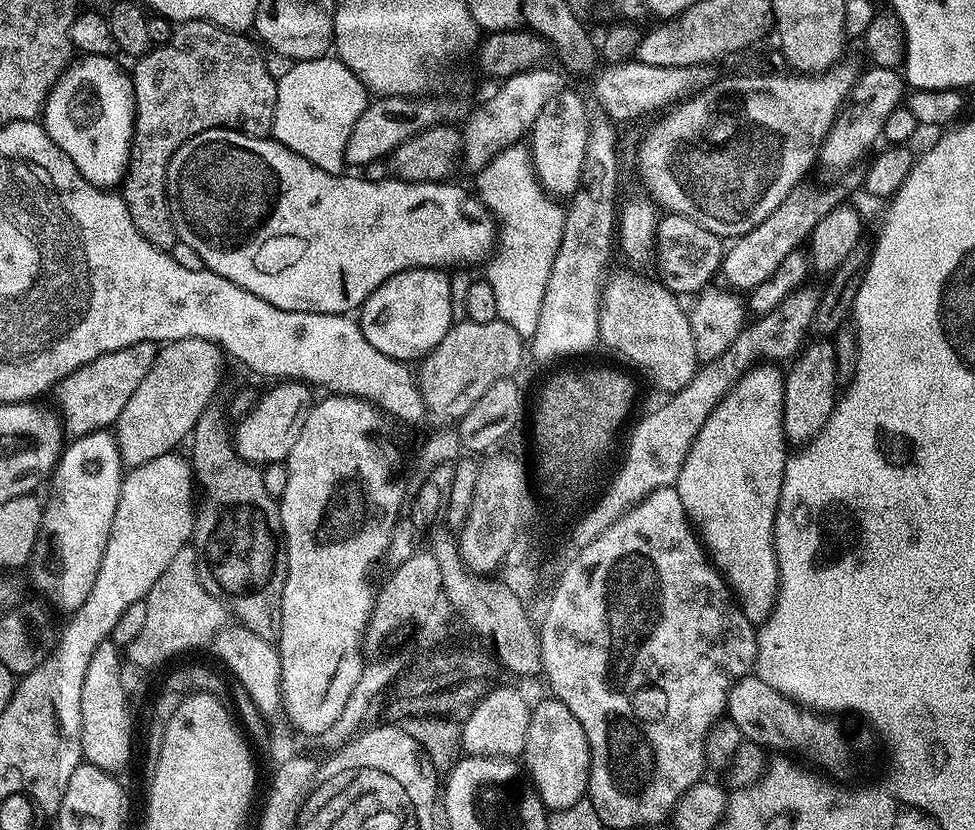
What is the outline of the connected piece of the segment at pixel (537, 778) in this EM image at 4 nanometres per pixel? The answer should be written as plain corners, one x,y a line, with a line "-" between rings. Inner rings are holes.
547,699
532,708
522,763
531,776
532,784
545,809
557,812
566,810
568,806
574,806
574,802
587,797
592,759
590,746
586,742
586,730
582,730
582,722
578,722
578,718
574,718
574,714
566,710
561,700

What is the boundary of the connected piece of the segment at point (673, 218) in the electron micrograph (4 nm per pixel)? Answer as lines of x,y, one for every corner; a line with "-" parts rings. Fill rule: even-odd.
675,214
664,216
657,234
656,231
654,234
655,241
656,238
658,240
660,254
659,283
675,292
680,298
685,298
684,296
690,295
691,292
700,294
711,285
708,283
715,276
717,279
718,273
721,271
726,251
725,241
710,230
706,230
706,226
698,226
698,222
694,222
690,218

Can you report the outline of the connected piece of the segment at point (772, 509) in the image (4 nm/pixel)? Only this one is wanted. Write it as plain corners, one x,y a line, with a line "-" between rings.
758,366
747,372
739,382
728,391
723,403
712,412
706,420
695,443
692,444
684,466
680,471
674,485
678,498
682,498
682,506
686,510
688,519
700,541
704,545
711,561
716,566
717,572
724,577
724,583
728,585
735,601
739,604
742,614
746,614
748,621
754,626
763,626
772,616
776,608
776,597
780,595
780,571
776,561
776,547
774,546
774,526
776,525
776,511
780,501
782,490
782,478
784,467
790,455
789,445
784,439
784,377
783,371
779,372
776,366

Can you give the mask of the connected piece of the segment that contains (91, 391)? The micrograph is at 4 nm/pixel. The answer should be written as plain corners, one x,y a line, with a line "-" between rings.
155,340
131,344
122,350
102,354
94,358
94,362
86,362
86,366
61,380
54,392
55,395
60,395
59,411
62,413
62,422
67,431
73,437
78,437
111,429
126,407
126,402
130,402
134,390
142,386
142,378
150,374
157,351
158,344

